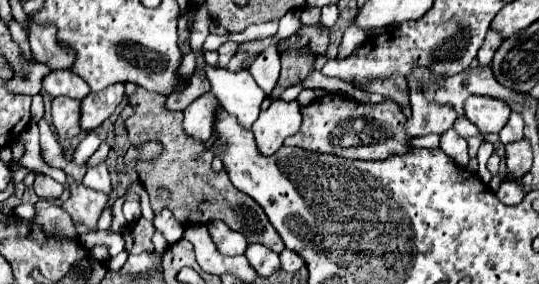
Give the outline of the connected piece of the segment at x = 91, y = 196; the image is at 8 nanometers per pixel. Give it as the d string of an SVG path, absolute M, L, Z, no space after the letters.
M77 180L71 184L71 198L63 202L63 210L71 216L73 222L81 222L87 228L95 228L97 220L107 204L107 194L99 190L91 190Z

